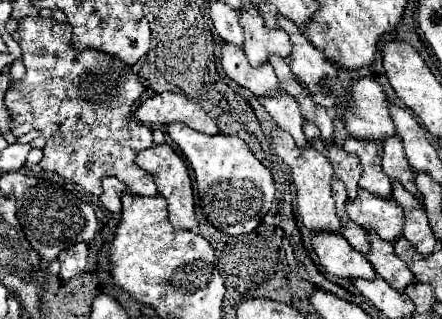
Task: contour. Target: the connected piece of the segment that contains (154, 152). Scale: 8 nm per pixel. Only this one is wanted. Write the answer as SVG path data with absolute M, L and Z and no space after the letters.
M169 144L147 148L147 150L143 150L143 152L137 154L135 164L139 168L147 170L153 176L153 180L157 184L157 192L169 204L169 222L173 224L173 228L179 228L179 230L195 230L199 226L199 220L195 218L195 200L193 200L191 178L189 178L189 172L187 172L185 162L175 154L175 150Z

